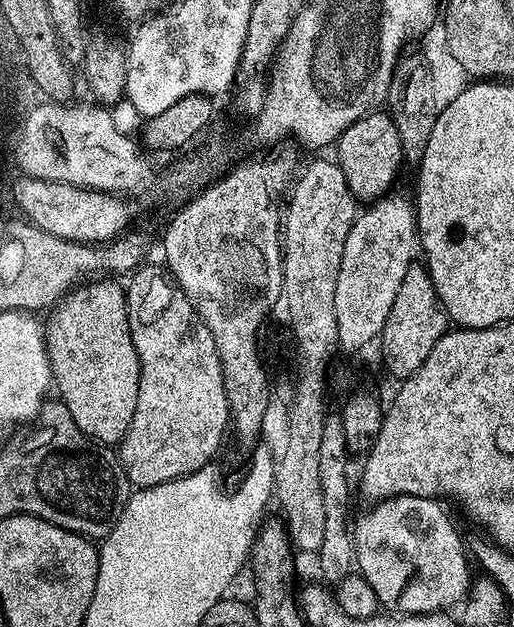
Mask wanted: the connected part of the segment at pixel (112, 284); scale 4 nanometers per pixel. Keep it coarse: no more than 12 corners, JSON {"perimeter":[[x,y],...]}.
{"perimeter":[[125,286],[68,292],[44,323],[61,402],[121,443],[140,397]]}

